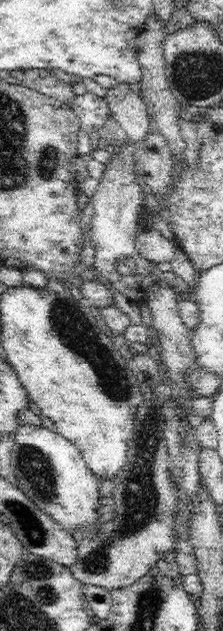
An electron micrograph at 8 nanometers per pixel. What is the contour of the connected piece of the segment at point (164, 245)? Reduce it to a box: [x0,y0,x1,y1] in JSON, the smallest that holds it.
[135,228,175,265]

